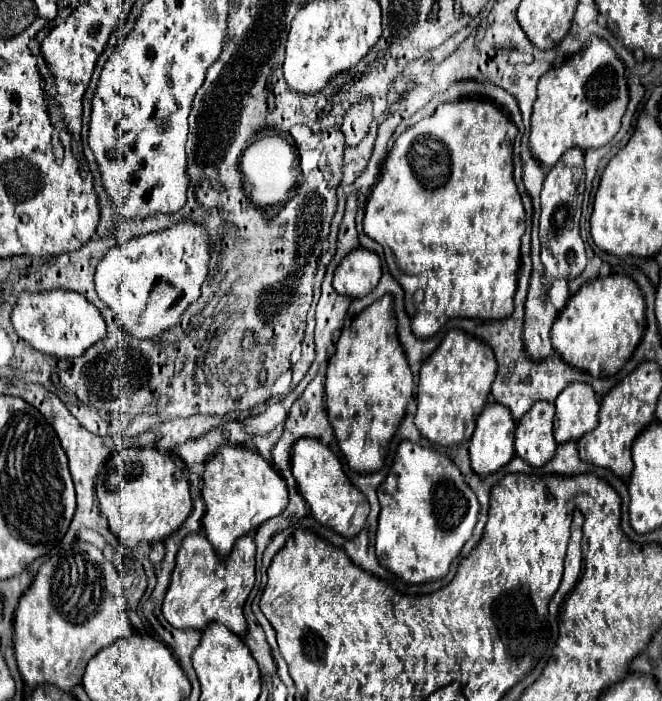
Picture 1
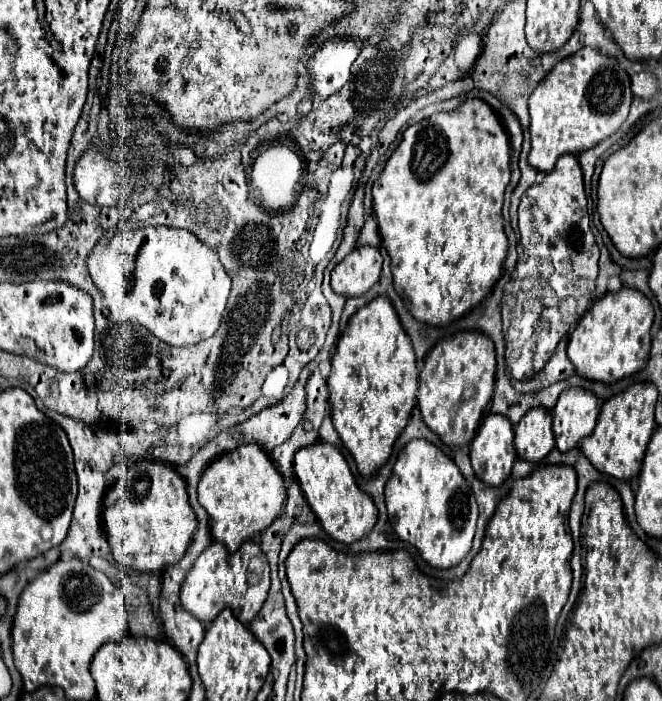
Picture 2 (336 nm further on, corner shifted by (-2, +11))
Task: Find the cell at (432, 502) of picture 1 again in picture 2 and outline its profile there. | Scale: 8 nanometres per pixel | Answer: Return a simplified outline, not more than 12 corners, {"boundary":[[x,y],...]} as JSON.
{"boundary":[[433,443],[405,445],[387,481],[395,533],[429,565],[471,551],[475,495]]}

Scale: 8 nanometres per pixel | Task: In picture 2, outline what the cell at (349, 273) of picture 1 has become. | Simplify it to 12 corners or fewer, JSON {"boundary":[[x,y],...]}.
{"boundary":[[355,247],[331,271],[343,297],[365,295],[381,275],[377,247]]}

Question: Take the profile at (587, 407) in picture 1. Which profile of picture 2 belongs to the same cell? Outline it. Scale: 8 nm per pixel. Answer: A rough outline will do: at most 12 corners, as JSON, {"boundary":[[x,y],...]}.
{"boundary":[[567,389],[555,405],[555,445],[567,453],[593,433],[599,399]]}

